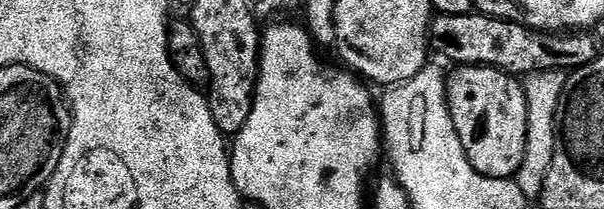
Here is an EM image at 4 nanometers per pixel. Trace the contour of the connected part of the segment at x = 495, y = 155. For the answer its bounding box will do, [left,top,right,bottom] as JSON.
[447,66,526,179]

